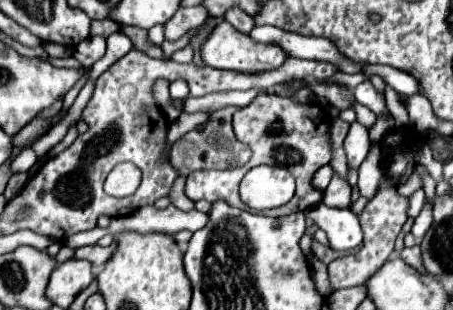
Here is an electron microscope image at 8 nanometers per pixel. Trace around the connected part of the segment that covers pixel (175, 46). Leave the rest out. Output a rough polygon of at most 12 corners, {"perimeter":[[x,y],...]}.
{"perimeter":[[190,33],[184,35],[180,41],[162,43],[164,59],[170,59],[174,51],[186,47]]}

